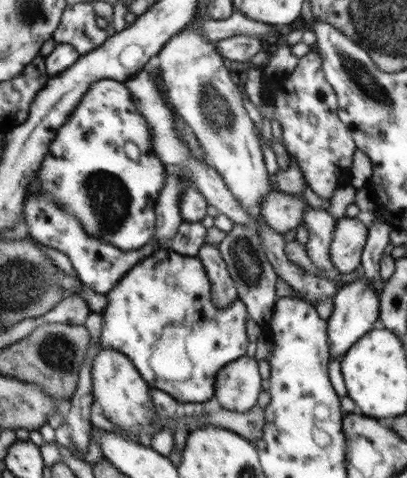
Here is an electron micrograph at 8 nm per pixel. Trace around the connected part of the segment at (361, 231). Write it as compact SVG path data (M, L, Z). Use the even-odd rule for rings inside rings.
M347 215L336 222L330 245L330 258L341 273L360 270L361 256L368 236L368 226Z

